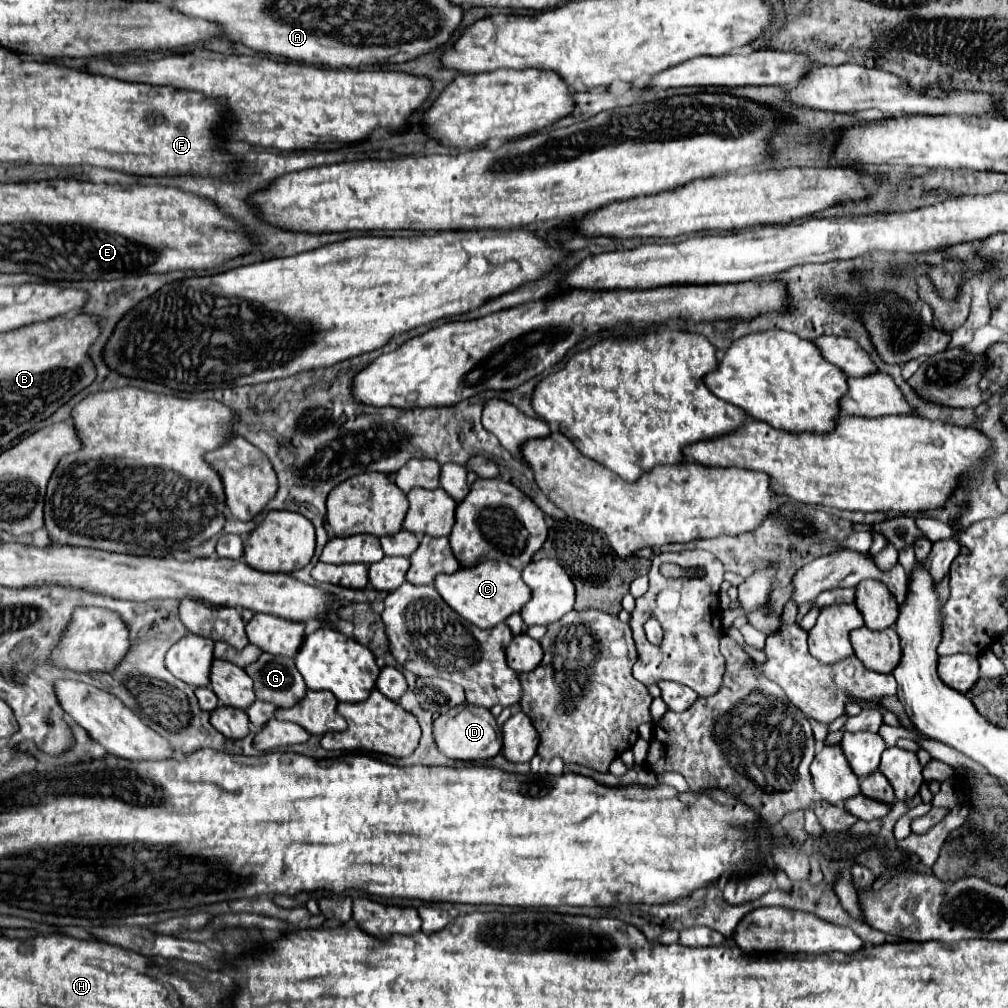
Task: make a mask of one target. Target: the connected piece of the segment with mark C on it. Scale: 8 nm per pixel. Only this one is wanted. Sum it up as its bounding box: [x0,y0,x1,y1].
[435,560,531,628]

